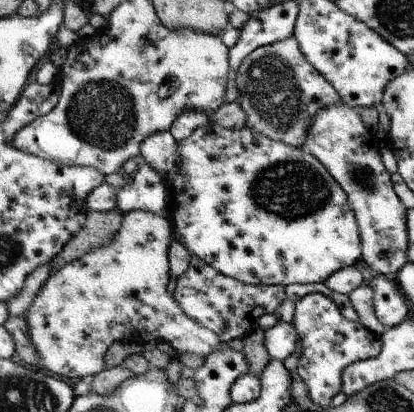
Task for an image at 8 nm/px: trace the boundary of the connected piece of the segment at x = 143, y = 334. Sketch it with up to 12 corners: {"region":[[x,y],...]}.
{"region":[[123,214],[27,311],[40,367],[105,369],[115,342],[222,345],[170,295],[171,218]]}

